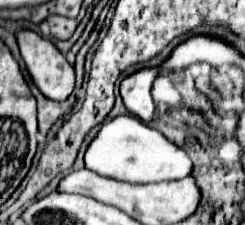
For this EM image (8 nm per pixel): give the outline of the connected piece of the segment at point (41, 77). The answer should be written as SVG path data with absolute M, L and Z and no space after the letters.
M19 31L17 43L33 83L47 99L67 99L75 87L75 71L61 51L33 31Z

